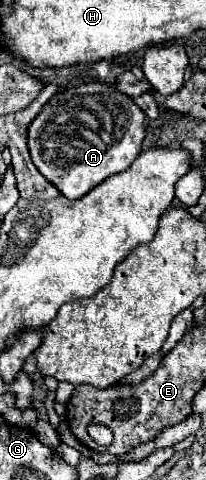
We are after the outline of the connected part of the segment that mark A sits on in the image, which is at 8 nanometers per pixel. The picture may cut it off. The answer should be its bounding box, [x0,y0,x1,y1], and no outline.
[28,83,146,199]

